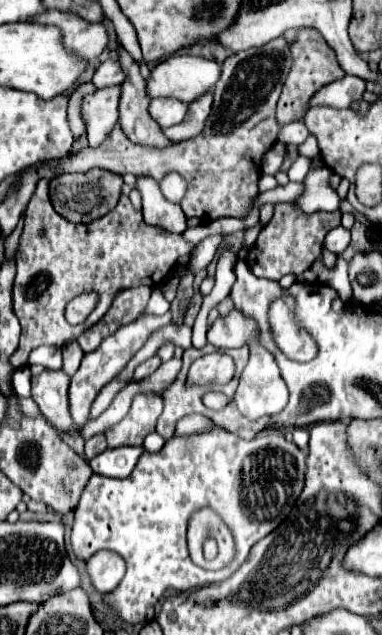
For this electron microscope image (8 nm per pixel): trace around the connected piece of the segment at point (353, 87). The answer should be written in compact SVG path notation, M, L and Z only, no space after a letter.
M343 76L341 80L331 82L329 86L323 86L321 92L315 94L311 106L337 106L337 108L349 108L353 100L361 100L365 92L365 80L357 76Z

